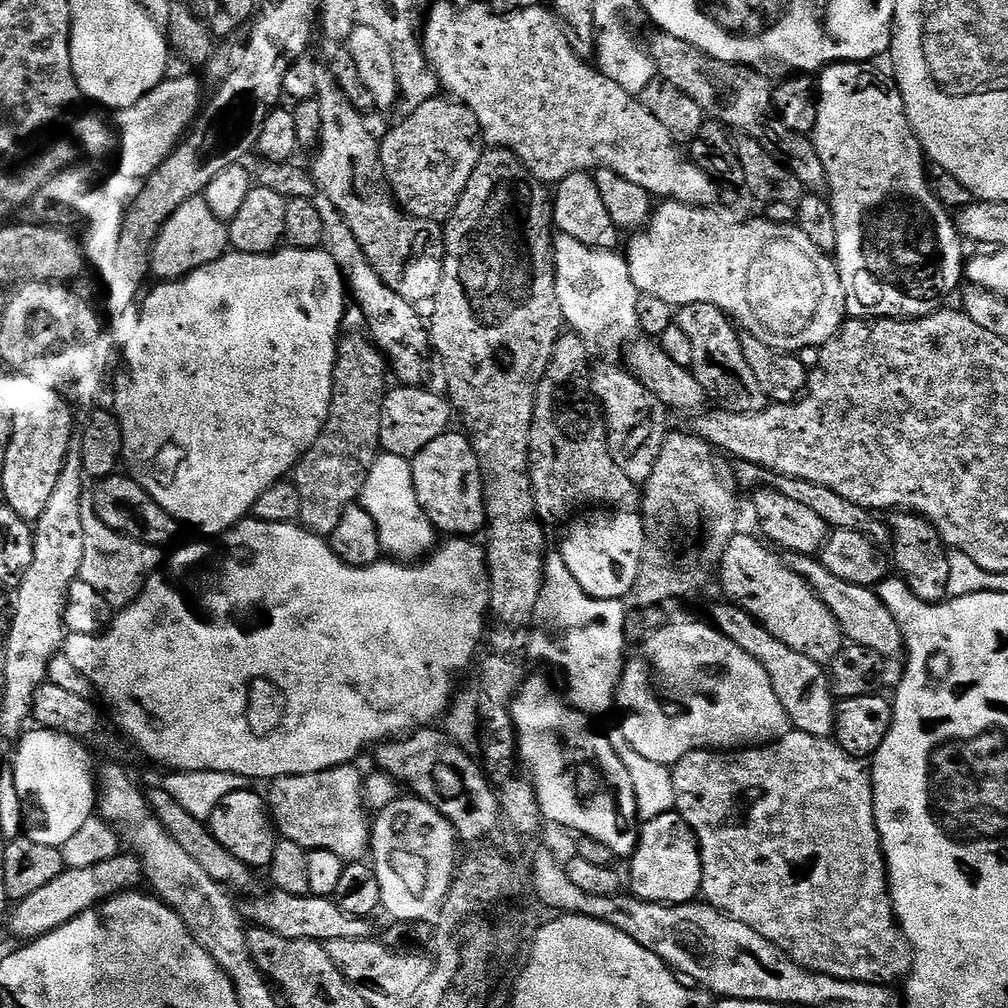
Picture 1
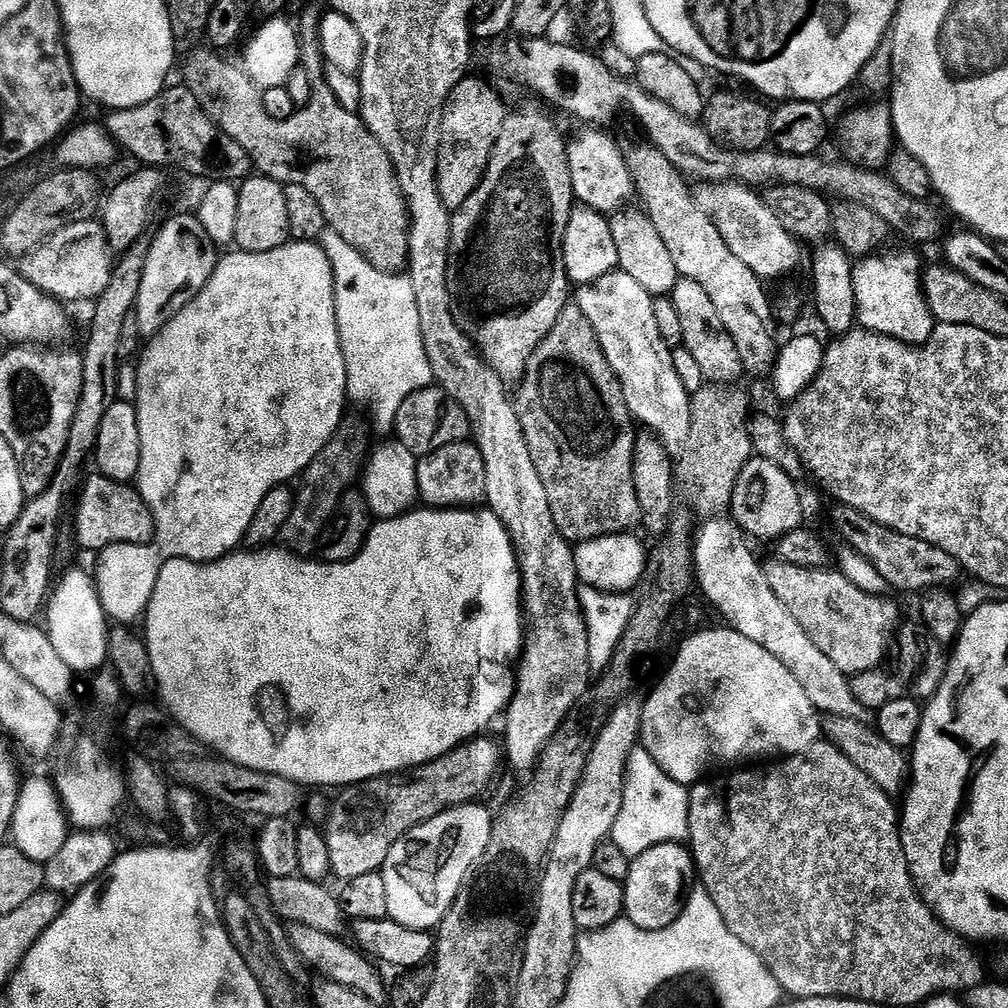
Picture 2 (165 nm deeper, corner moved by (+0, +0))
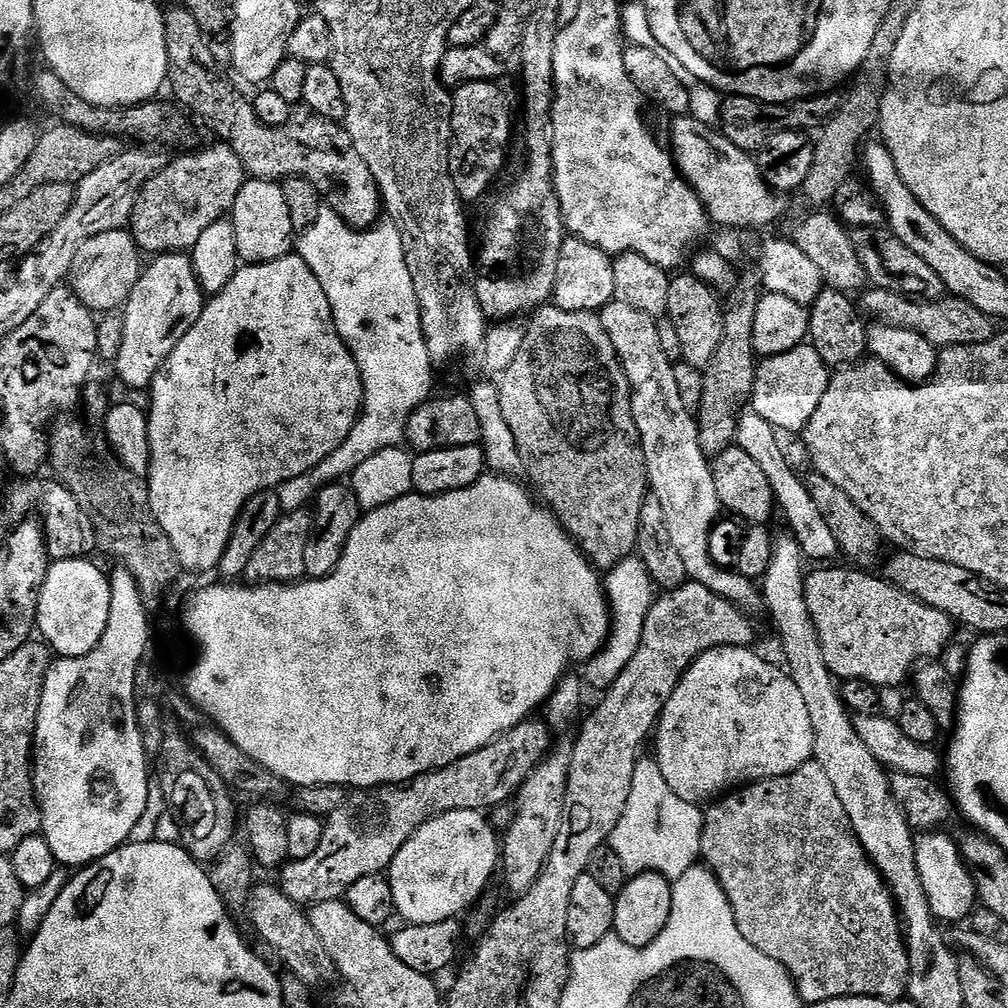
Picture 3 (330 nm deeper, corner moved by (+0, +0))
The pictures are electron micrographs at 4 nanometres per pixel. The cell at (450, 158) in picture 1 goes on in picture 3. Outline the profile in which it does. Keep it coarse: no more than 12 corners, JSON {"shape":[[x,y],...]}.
{"shape":[[498,85],[452,96],[448,169],[464,202],[487,194],[512,120]]}

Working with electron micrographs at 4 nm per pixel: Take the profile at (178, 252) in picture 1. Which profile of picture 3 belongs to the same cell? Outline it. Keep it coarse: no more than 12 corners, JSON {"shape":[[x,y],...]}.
{"shape":[[191,255],[141,271],[124,305],[114,368],[128,388],[154,374],[206,303]]}

